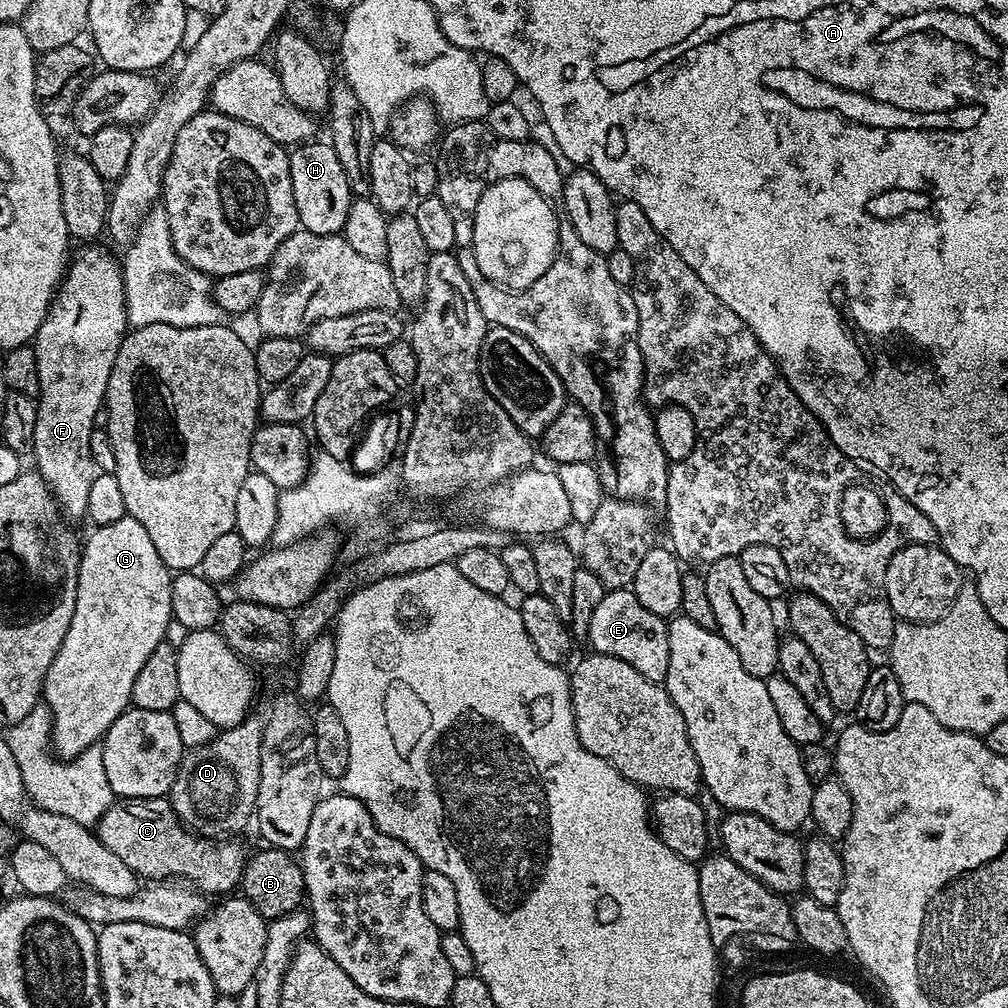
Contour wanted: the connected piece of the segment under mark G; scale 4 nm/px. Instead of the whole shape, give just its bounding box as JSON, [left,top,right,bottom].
[42,515,173,761]

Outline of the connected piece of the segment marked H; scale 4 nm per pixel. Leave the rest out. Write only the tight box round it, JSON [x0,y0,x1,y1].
[289,143,354,236]

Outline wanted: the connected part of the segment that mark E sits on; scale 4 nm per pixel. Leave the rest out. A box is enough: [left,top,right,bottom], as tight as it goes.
[586,588,670,682]

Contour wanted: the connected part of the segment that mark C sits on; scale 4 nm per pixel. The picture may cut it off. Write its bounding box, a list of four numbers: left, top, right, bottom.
[94,798,246,893]

